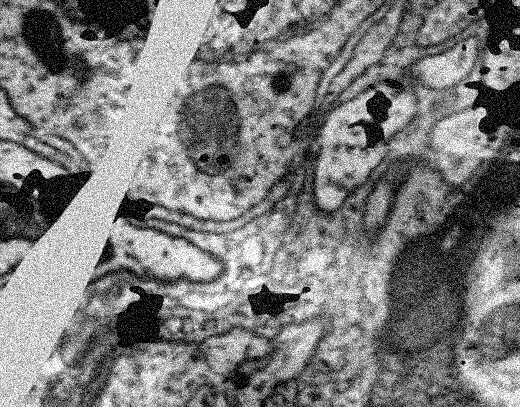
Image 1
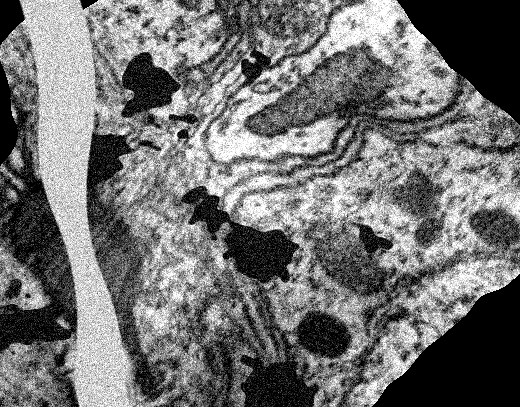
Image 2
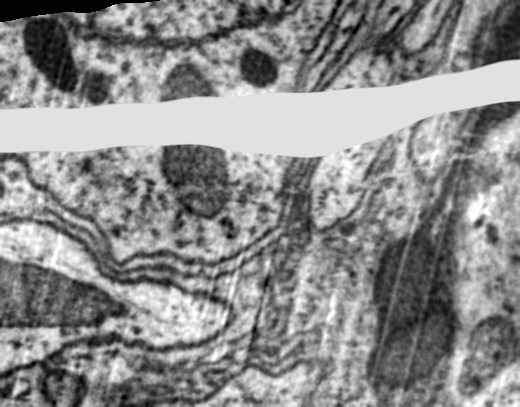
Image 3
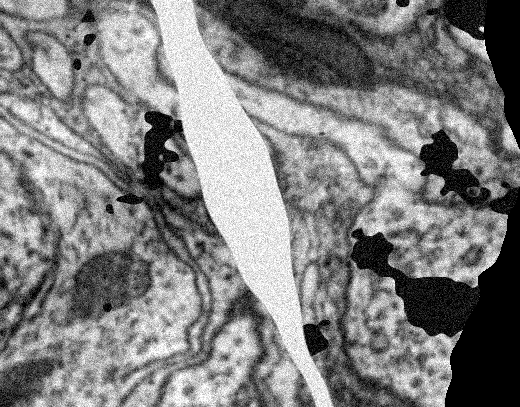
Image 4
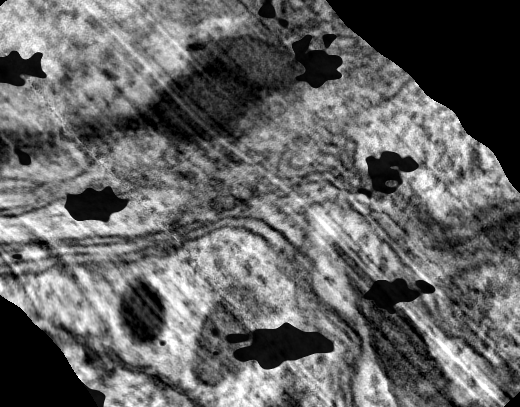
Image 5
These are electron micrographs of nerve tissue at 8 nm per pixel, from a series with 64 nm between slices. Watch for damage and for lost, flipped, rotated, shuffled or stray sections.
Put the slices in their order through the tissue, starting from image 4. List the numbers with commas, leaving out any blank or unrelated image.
4, 1, 3, 5, 2

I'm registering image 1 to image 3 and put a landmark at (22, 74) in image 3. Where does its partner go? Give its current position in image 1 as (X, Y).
(15, 56)

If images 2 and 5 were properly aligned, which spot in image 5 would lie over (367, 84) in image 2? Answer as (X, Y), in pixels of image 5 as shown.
(394, 363)

